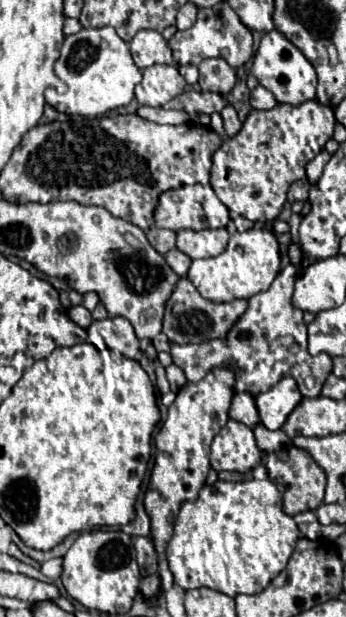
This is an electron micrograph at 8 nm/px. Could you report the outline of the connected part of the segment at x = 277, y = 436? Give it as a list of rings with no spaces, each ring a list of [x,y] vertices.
[[[256,425],[254,427],[254,435],[256,435],[256,441],[258,441],[258,447],[264,451],[264,453],[270,453],[270,451],[276,451],[280,447],[284,447],[288,443],[288,435],[284,431],[268,431],[264,425]]]

